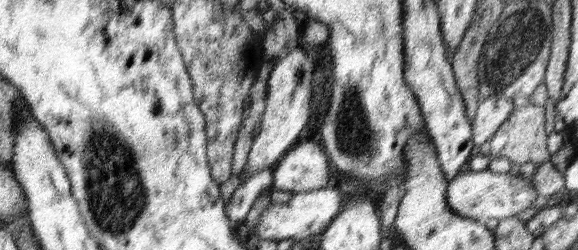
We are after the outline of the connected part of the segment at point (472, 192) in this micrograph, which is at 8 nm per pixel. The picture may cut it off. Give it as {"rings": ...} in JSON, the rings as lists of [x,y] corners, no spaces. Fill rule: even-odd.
{"rings":[[[490,170],[465,171],[449,180],[447,187],[447,206],[456,215],[480,220],[486,223],[490,219],[501,220],[516,216],[530,206],[540,202],[535,187],[519,174],[492,173]]]}

